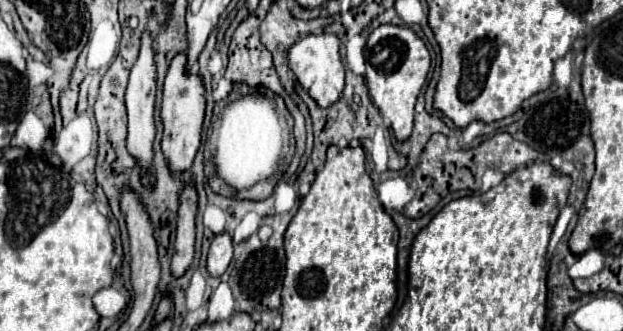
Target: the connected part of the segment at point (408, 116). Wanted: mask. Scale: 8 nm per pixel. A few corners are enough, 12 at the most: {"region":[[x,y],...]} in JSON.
{"region":[[410,27],[366,41],[366,87],[406,141],[430,53]]}

